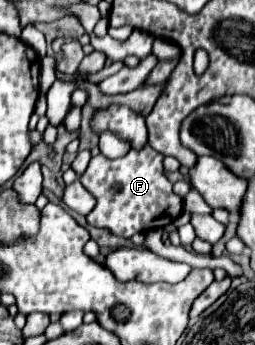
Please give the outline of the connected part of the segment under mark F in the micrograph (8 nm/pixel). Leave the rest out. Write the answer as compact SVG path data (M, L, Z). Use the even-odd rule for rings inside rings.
M150 145L140 151L128 151L124 157L106 159L96 155L90 159L80 183L96 199L96 205L87 216L87 222L95 227L108 229L116 237L132 237L150 229L162 229L182 215L182 197L174 195L172 183L162 175L164 155Z

